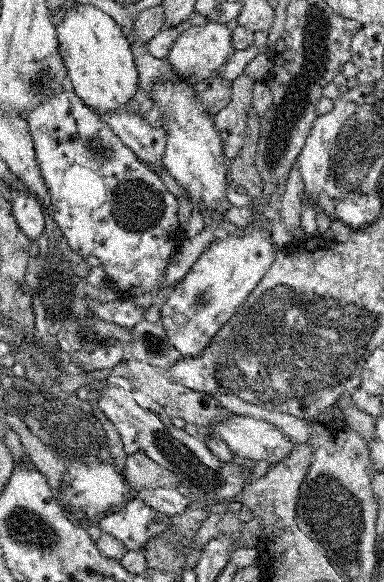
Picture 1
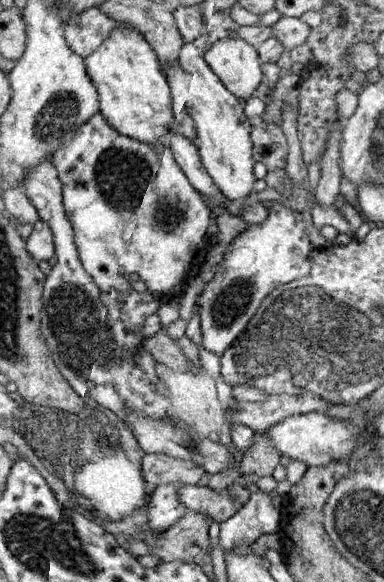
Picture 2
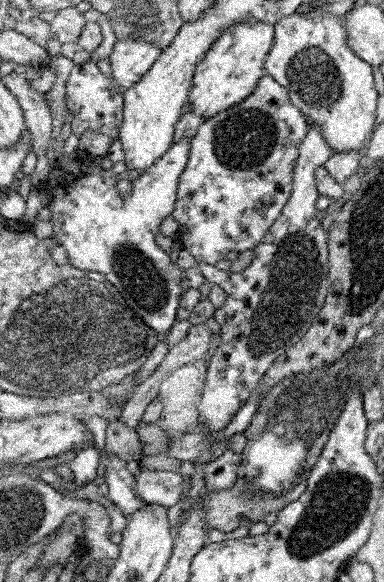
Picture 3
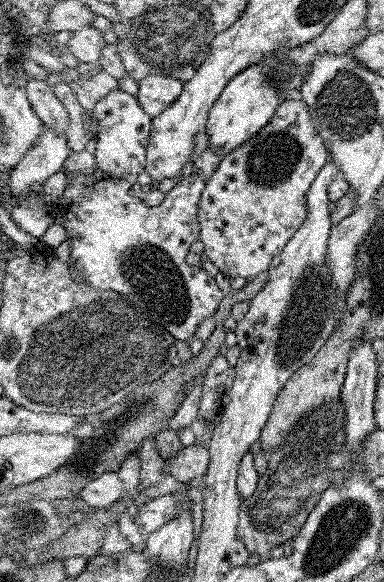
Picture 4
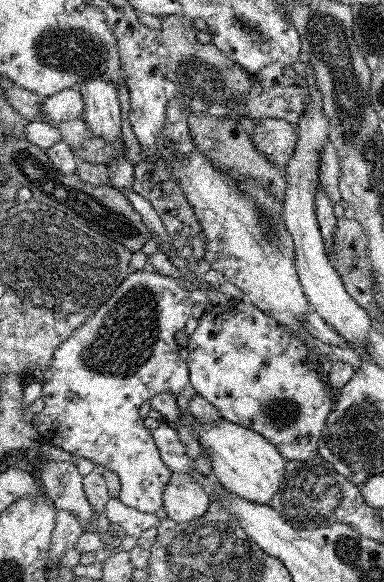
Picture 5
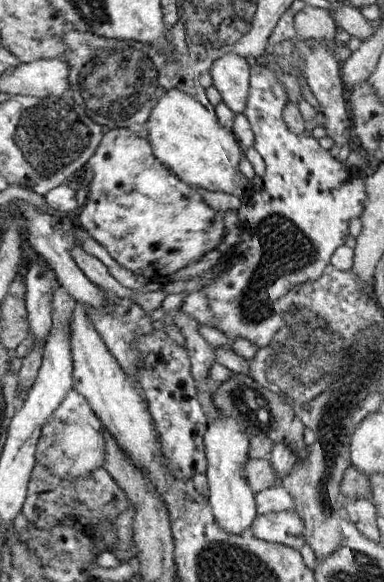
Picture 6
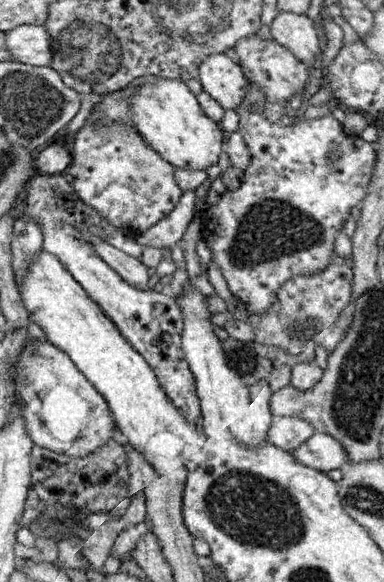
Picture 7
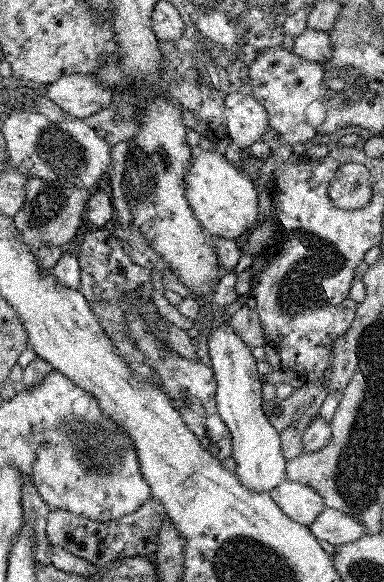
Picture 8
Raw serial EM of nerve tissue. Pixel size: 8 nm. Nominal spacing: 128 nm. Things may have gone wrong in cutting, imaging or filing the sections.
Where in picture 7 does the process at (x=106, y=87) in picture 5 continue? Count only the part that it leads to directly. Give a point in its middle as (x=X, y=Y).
(x=226, y=403)

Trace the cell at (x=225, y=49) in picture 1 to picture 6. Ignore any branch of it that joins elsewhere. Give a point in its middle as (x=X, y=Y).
(x=231, y=77)

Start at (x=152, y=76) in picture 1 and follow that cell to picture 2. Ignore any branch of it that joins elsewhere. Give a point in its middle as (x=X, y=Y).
(x=157, y=22)

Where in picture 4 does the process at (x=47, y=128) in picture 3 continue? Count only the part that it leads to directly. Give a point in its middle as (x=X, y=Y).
(x=42, y=98)

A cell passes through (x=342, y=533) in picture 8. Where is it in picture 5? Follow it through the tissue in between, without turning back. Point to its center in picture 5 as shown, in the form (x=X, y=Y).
(x=66, y=104)

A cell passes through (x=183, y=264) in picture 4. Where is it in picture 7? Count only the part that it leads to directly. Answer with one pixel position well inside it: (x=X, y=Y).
(x=281, y=224)

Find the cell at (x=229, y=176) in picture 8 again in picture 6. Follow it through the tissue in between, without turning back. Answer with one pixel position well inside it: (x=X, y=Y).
(x=183, y=131)

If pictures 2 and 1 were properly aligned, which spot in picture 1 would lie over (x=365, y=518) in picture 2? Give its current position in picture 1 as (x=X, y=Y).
(x=338, y=515)

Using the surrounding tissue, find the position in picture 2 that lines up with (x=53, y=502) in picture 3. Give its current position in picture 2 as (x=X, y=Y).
(x=332, y=514)

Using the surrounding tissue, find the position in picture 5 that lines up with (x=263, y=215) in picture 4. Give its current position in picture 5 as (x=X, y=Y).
(x=262, y=358)

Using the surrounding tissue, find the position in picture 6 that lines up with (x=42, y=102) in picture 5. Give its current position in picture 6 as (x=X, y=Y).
(x=279, y=540)

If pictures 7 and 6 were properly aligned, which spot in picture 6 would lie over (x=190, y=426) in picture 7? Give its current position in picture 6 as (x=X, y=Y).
(x=197, y=469)

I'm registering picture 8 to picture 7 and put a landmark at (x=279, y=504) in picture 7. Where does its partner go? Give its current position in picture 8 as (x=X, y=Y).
(x=284, y=575)

